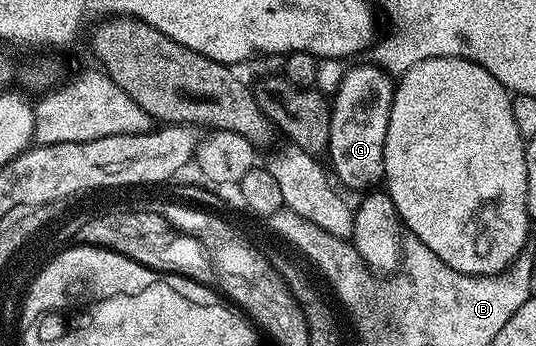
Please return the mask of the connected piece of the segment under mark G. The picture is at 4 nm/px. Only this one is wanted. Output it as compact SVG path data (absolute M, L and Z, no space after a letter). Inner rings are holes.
M380 64L357 65L346 68L337 92L332 94L331 135L327 158L333 164L332 176L349 189L368 190L385 175L385 140L395 81Z

